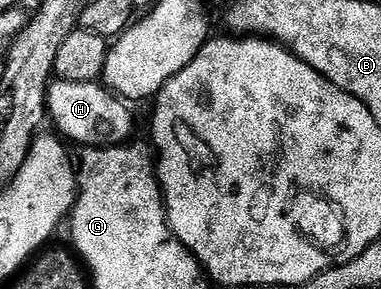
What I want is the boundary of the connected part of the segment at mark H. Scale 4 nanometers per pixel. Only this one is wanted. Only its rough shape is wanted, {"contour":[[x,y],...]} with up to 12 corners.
{"contour":[[50,82],[48,118],[70,144],[134,138],[130,104],[100,82]]}

